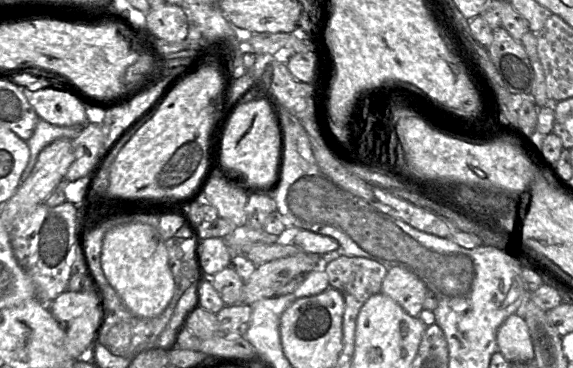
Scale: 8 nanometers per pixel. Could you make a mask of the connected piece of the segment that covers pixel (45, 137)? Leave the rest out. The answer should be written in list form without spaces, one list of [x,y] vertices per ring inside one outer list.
[[[39,119],[33,135],[28,141],[26,141],[30,150],[30,158],[25,170],[21,175],[21,183],[28,178],[36,164],[39,153],[47,145],[58,138],[75,139],[79,136],[82,129],[83,125],[57,126],[43,119]]]

